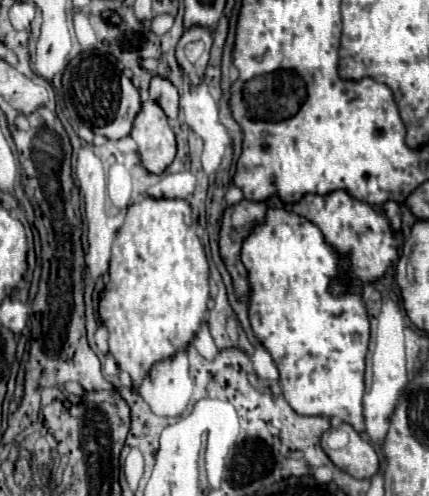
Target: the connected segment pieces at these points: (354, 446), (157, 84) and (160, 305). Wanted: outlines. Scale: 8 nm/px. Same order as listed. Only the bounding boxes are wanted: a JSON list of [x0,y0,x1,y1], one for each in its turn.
[[322,424,380,480],[150,78,178,120],[98,198,208,390]]

